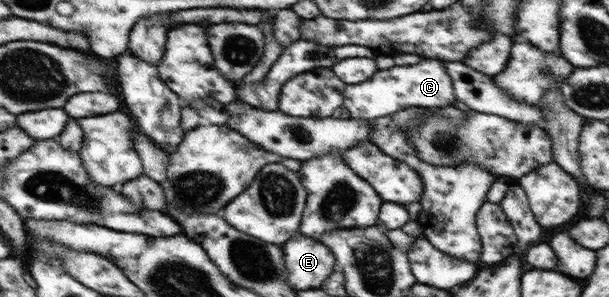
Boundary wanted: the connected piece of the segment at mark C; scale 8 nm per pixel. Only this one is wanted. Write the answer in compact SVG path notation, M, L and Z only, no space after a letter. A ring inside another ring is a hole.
M426 58L426 60L422 60L420 64L414 64L414 66L394 66L394 68L388 68L388 70L378 70L370 80L362 82L362 86L352 84L352 86L346 86L346 90L344 90L344 106L348 108L350 118L362 118L362 120L388 116L388 114L394 114L398 110L409 109L408 106L423 108L424 110L450 107L455 102L454 98L456 96L454 96L450 76L446 74L446 66L444 66L444 62L434 60L434 58Z

